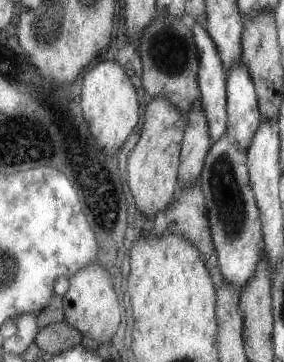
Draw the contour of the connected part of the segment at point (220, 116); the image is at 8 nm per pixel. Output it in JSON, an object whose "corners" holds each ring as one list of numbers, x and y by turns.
{"corners":[[195,23,192,37,197,54,200,55,200,70,197,82,200,84,200,107,208,121,208,135,211,141,219,141,225,132,225,74,219,51,205,28]]}

